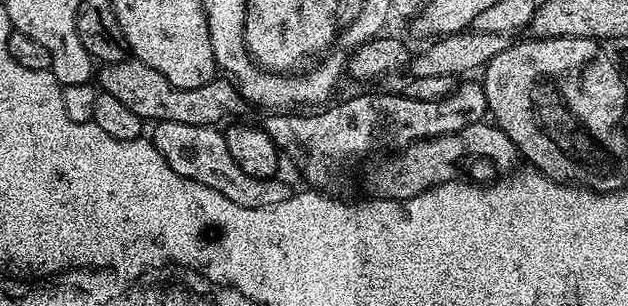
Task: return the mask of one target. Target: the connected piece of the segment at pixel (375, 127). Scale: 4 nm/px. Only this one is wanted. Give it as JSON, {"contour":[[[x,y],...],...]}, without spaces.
{"contour":[[[472,80],[461,81],[464,82],[461,86],[459,83],[445,98],[438,100],[408,98],[403,92],[356,94],[353,98],[338,103],[337,106],[328,104],[315,112],[272,112],[267,115],[268,119],[263,119],[262,125],[270,136],[270,140],[274,140],[274,144],[280,149],[281,155],[287,161],[289,158],[300,169],[301,176],[308,181],[305,183],[321,192],[328,192],[331,191],[331,186],[336,186],[340,182],[340,162],[356,162],[359,158],[366,157],[367,154],[380,156],[385,152],[405,150],[413,142],[421,142],[424,138],[437,138],[443,134],[453,134],[470,124],[485,121],[488,105],[486,104],[484,87],[479,81],[468,81]]]}

